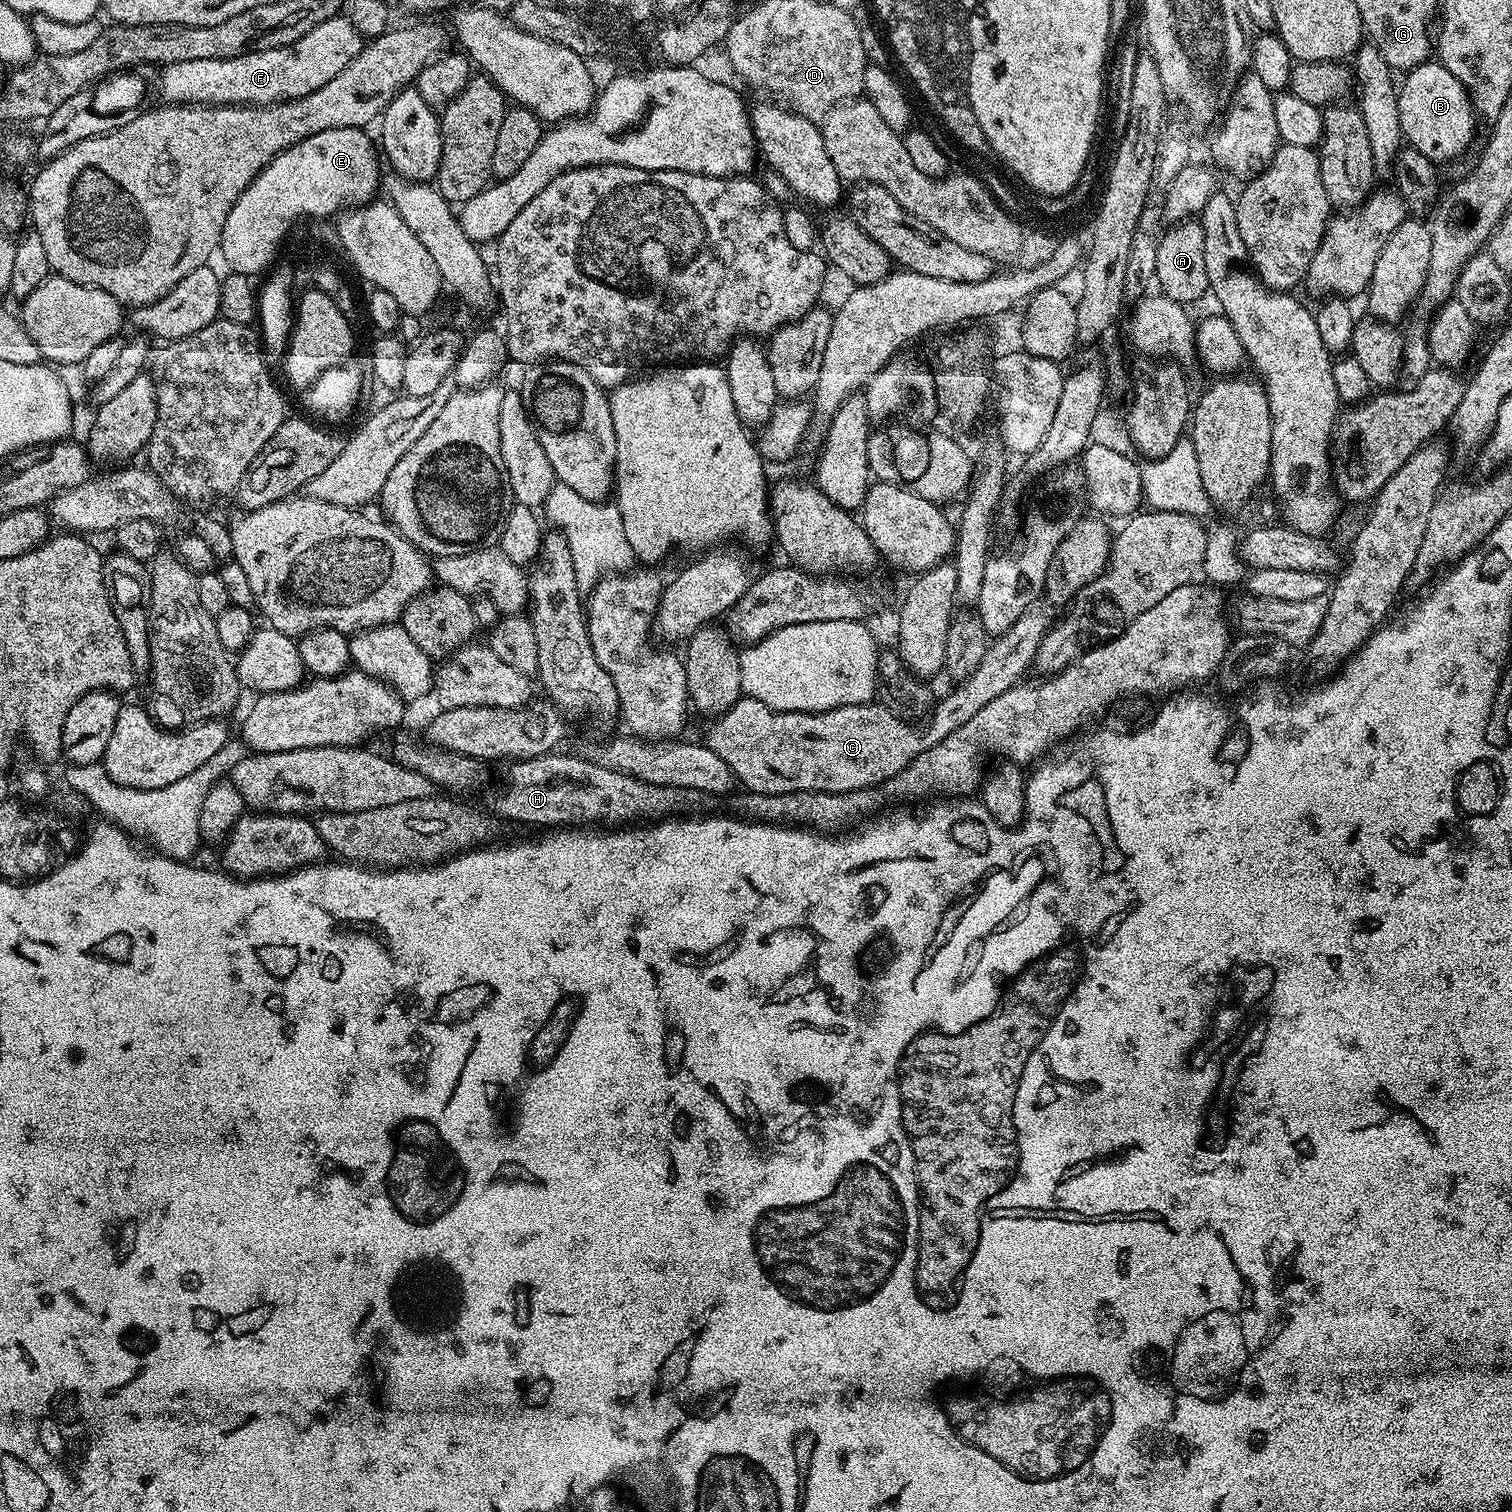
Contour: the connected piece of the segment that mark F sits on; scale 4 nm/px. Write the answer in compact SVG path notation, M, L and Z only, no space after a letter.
M337 14L331 16L326 22L314 26L299 40L290 46L282 46L274 50L262 50L261 52L247 52L234 58L225 60L191 60L190 62L178 62L169 64L163 69L160 76L160 92L163 98L170 104L206 104L215 106L218 104L281 104L283 100L302 98L330 82L334 74L346 70L350 62L364 49L366 40L360 35L354 26L350 26L347 15Z

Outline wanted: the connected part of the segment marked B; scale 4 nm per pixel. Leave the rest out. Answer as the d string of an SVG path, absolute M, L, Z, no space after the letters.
M1439 62L1407 69L1405 76L1404 81L1399 81L1396 97L1403 139L1433 162L1454 159L1469 146L1478 121L1468 89Z

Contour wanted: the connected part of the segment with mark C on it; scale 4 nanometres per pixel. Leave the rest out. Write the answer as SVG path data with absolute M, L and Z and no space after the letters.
M1038 608L1024 612L1022 618L1002 635L995 637L988 645L982 662L974 674L963 683L957 683L953 692L948 692L935 701L930 715L915 728L915 723L900 716L895 716L880 702L838 706L825 712L783 712L766 706L754 698L744 696L734 706L730 706L722 715L715 717L708 728L706 743L726 766L730 766L733 777L744 783L743 787L750 792L762 794L786 794L787 792L853 792L863 788L873 788L897 776L918 754L942 742L958 726L965 725L974 718L987 702L992 702L1000 694L1021 681L1021 676L1033 663L1034 656L1048 631L1050 619Z

